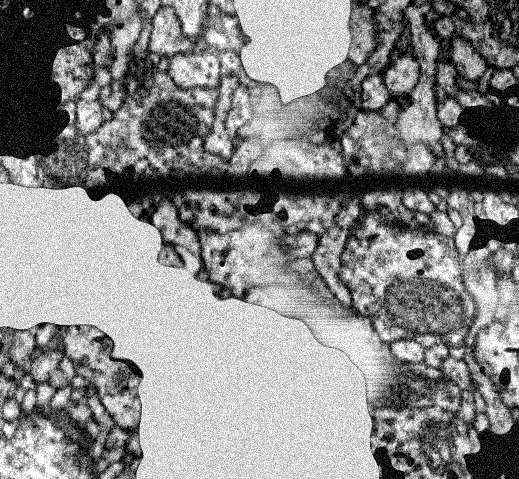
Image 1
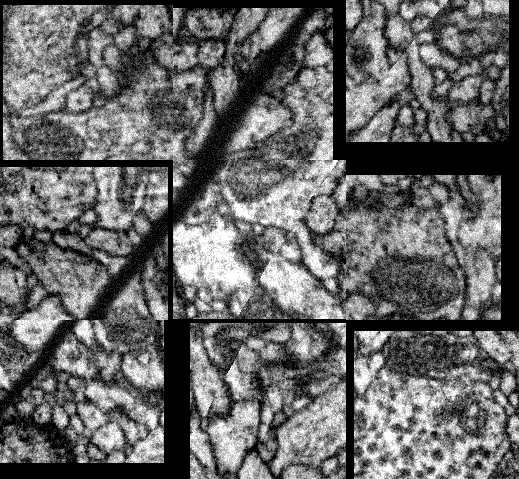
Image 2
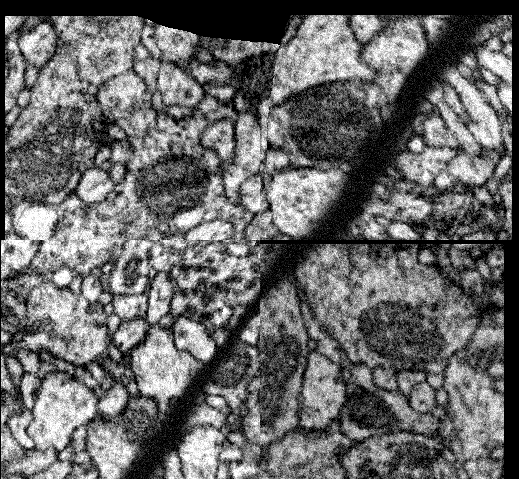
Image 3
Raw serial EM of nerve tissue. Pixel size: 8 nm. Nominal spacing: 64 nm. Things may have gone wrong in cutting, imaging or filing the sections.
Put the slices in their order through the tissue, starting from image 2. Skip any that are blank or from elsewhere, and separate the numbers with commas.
2, 1, 3

